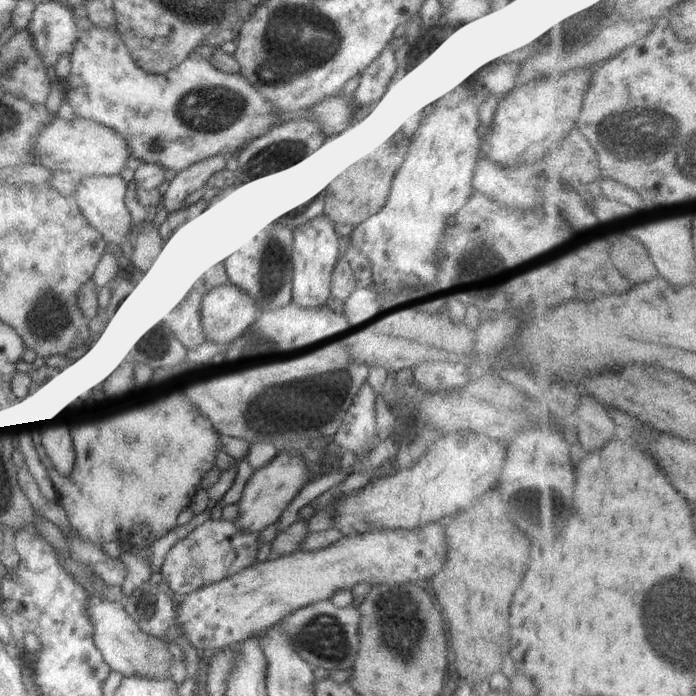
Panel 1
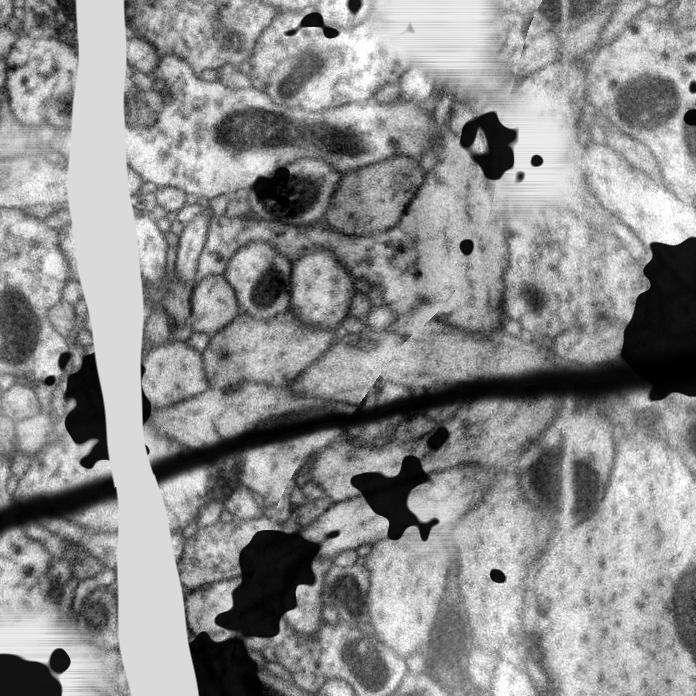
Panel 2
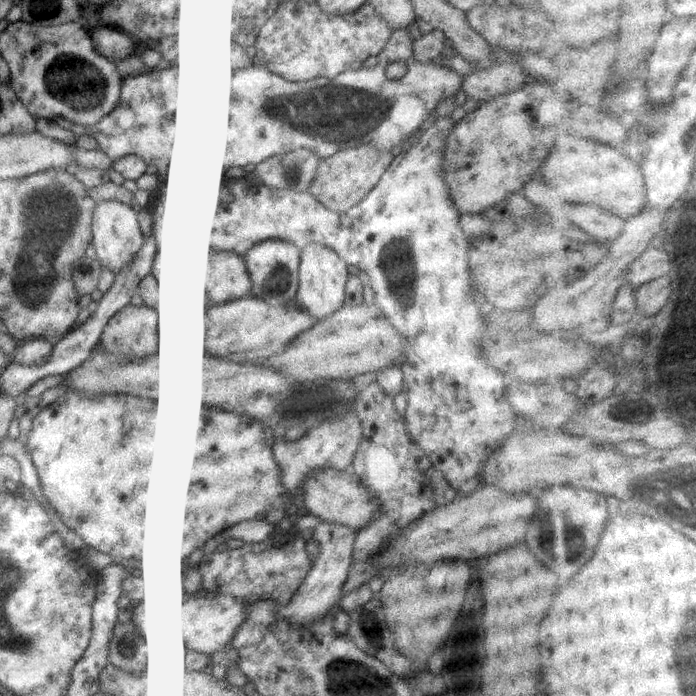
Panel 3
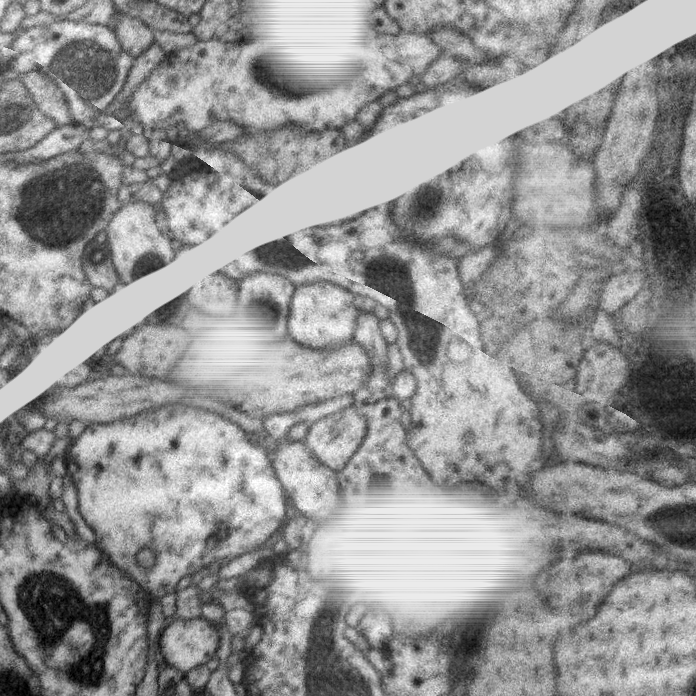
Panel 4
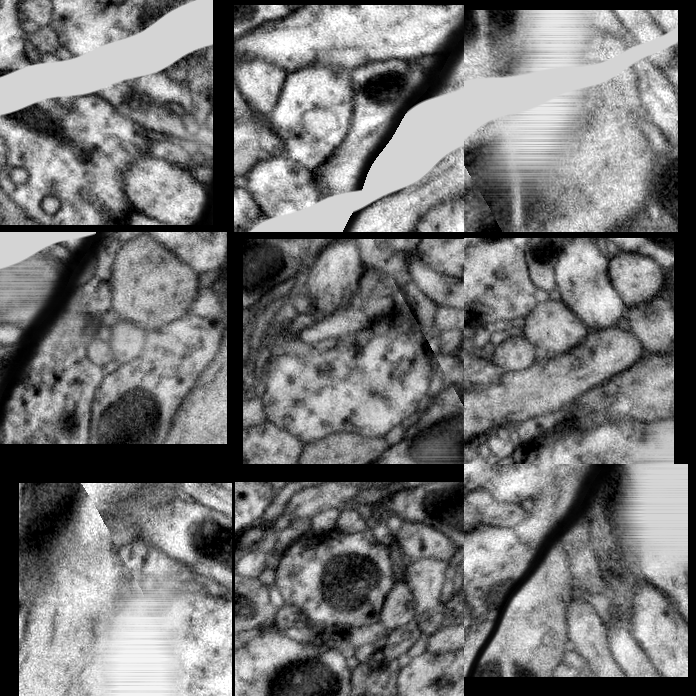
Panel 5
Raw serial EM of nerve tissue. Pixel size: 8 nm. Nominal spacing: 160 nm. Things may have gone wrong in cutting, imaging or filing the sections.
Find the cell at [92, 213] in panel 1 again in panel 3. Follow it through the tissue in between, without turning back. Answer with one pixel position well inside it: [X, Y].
[116, 237]

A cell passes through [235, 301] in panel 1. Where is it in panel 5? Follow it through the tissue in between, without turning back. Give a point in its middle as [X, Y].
[635, 277]

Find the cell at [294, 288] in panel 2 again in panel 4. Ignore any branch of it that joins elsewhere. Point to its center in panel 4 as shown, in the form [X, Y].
[322, 318]

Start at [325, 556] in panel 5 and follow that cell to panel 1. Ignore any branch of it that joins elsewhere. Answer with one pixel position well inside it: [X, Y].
[52, 29]

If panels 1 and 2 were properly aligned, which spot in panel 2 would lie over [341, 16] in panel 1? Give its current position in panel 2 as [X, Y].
[361, 38]

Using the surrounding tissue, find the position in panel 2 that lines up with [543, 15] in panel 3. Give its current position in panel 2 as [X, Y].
[550, 7]

